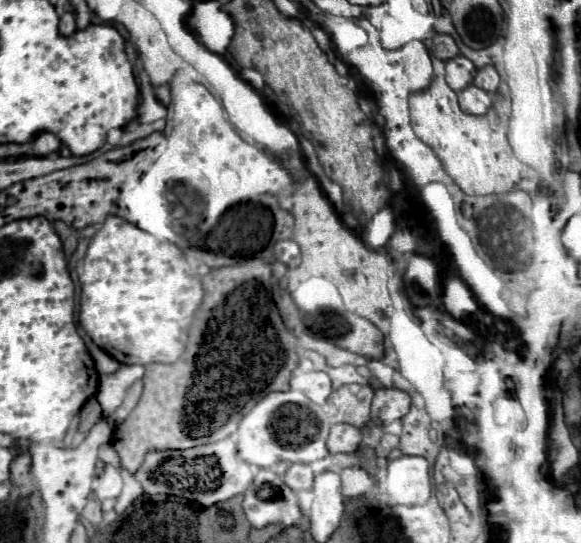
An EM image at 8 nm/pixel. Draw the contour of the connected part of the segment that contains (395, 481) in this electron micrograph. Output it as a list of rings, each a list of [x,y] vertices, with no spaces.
[[[403,455],[389,459],[383,471],[377,471],[379,489],[397,505],[423,505],[431,495],[429,463],[425,457]]]

